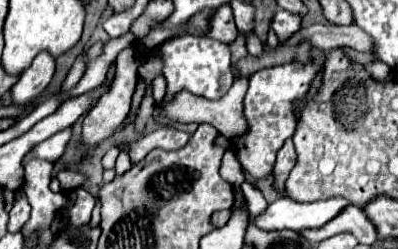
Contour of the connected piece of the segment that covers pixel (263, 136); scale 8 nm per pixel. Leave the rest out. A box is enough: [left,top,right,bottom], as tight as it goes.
[233,62,321,180]

